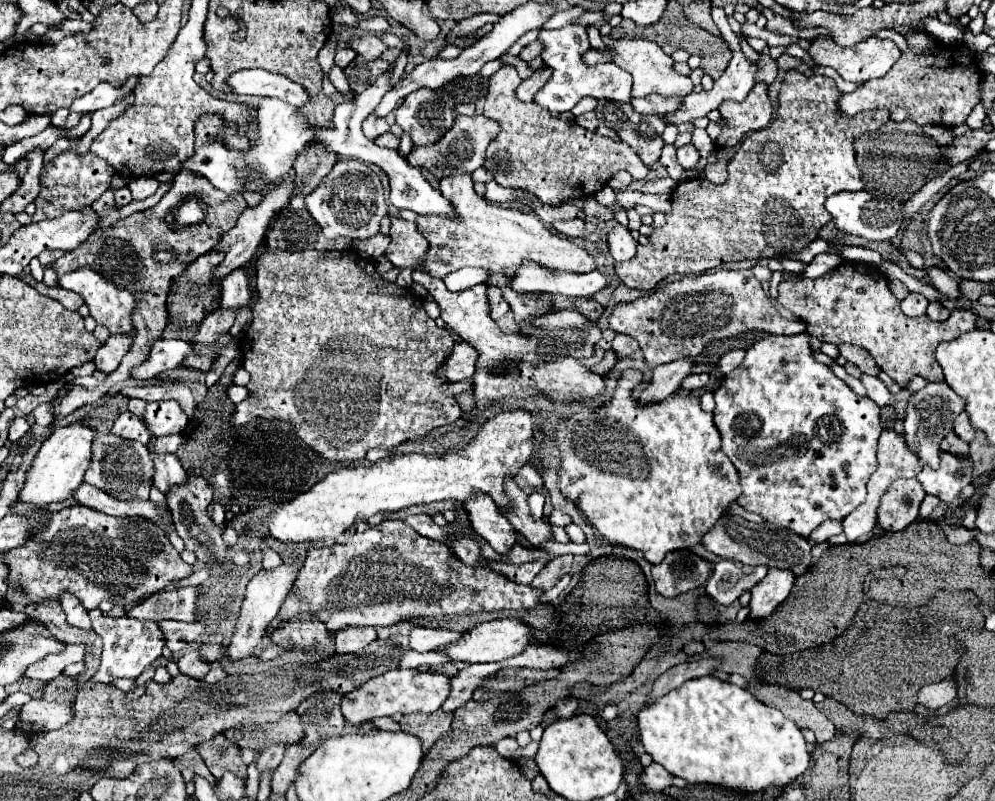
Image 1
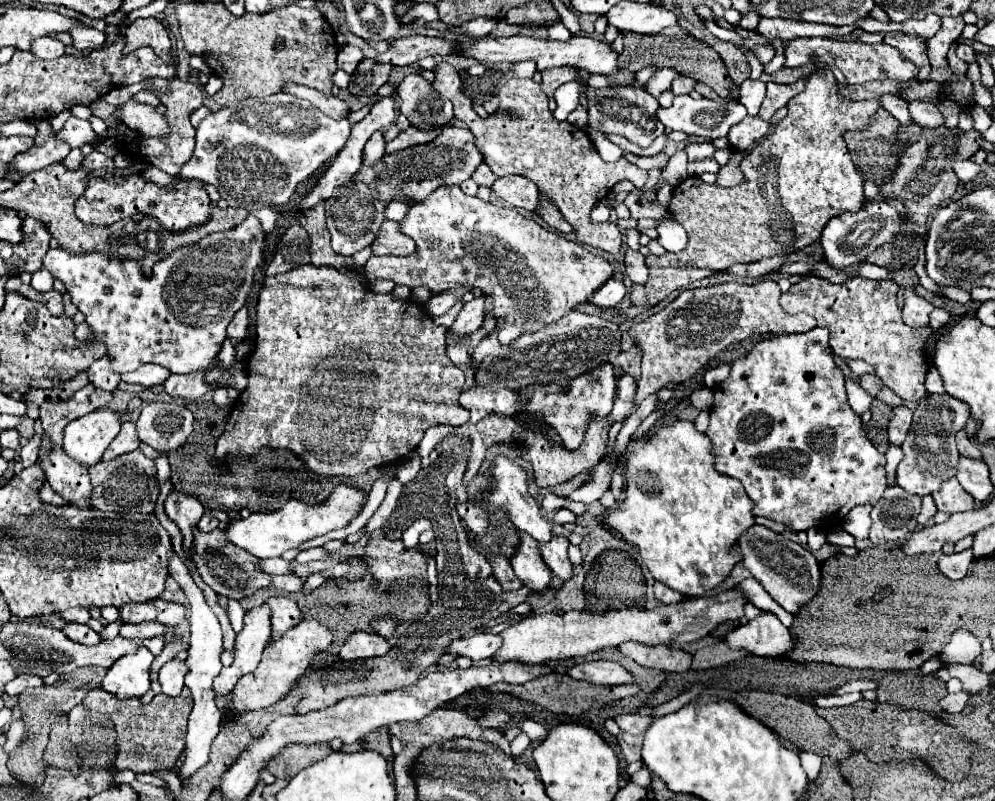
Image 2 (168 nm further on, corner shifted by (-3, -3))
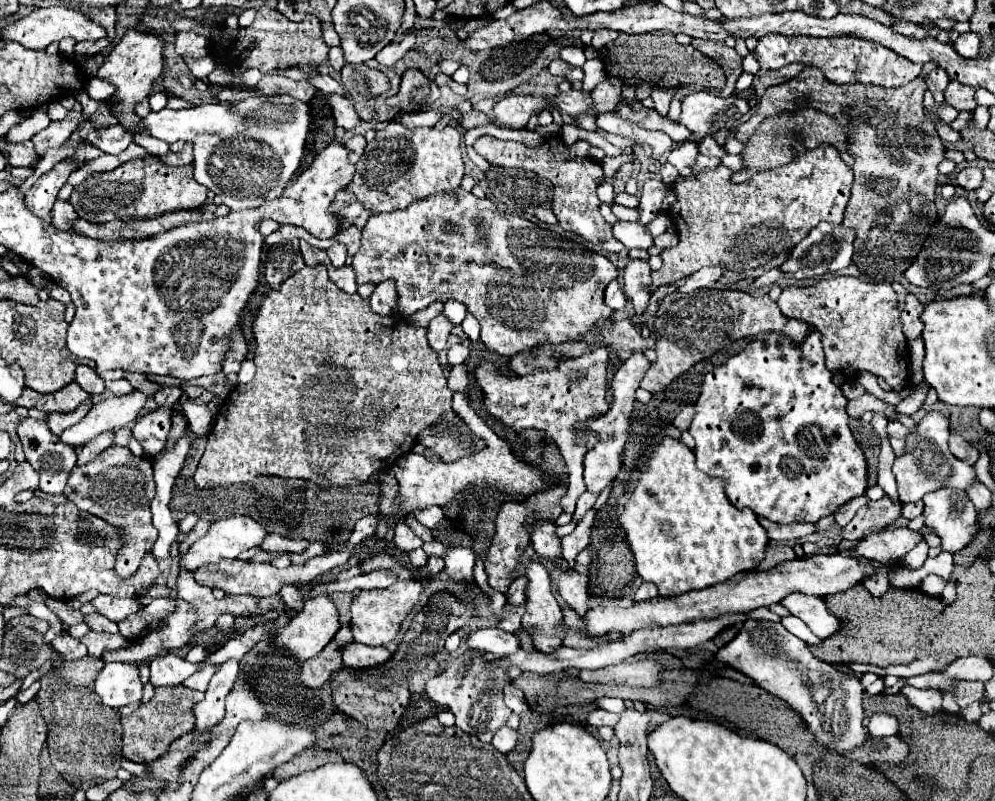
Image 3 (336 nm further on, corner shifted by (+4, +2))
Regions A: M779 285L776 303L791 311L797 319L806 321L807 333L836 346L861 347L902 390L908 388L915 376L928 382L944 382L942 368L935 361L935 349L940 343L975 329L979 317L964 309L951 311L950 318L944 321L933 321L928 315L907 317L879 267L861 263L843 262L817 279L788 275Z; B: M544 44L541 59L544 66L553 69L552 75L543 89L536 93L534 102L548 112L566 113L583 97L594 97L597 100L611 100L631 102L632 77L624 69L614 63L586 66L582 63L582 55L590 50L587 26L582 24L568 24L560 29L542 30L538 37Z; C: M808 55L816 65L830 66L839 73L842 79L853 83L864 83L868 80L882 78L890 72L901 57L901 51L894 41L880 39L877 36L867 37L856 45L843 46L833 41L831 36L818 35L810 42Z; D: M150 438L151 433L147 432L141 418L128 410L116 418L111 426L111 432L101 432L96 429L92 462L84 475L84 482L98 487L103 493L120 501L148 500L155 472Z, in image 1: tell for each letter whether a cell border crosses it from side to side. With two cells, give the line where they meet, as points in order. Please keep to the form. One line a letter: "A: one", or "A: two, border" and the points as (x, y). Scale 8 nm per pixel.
A: one
B: one
C: one
D: two, border (111, 432), (122, 439), (137, 440), (149, 446)

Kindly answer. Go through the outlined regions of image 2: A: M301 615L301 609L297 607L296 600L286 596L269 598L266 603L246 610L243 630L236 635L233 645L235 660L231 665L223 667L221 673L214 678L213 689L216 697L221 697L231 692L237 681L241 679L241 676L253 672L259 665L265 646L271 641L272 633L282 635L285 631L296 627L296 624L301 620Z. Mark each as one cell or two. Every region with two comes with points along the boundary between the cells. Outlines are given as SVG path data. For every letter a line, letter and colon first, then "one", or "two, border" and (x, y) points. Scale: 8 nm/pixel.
A: two, border (265, 603), (269, 606), (271, 612), (270, 626), (272, 632)

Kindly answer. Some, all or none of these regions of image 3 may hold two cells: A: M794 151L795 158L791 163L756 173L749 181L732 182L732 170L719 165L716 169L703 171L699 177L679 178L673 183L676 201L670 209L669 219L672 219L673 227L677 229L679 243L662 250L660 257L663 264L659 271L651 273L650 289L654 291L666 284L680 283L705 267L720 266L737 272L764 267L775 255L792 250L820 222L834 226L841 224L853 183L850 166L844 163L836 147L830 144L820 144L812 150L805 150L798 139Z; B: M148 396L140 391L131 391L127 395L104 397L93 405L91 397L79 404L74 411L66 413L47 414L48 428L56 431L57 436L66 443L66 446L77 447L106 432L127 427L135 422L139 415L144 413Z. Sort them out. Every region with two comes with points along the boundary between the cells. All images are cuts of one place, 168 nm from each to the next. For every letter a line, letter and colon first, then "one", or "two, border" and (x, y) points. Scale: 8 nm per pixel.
A: one
B: two, border (93, 405), (79, 421), (67, 427), (58, 435)

